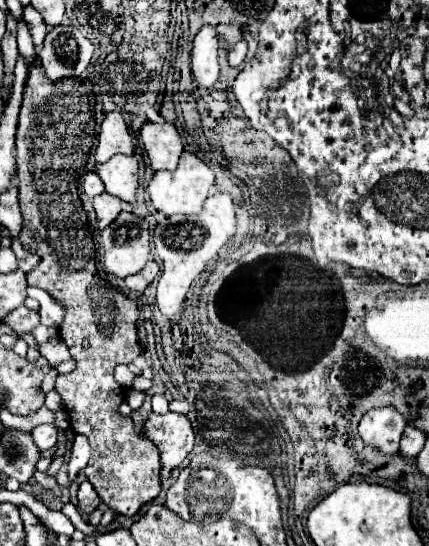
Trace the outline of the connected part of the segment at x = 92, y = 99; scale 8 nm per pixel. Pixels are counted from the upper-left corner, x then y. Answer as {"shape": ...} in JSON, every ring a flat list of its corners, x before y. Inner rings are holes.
{"shape":[[32,65,16,135,18,201,24,219,18,239,24,249,40,257,40,263,26,275,28,285,48,291,66,311,60,323,60,339,68,345,76,367,72,373,58,375,56,391,62,395,72,431,86,435,92,447,88,467,80,475,92,483,104,505,132,517,160,493,160,457,156,445,144,437,132,417,116,413,124,401,124,391,114,381,114,369,120,363,132,363,140,355,136,335,138,305,100,279,94,265,92,231,78,197,80,177,96,165,92,153,96,95,102,95,102,83,98,81,52,85,44,77,44,69],[82,341,88,341,88,347]]}

